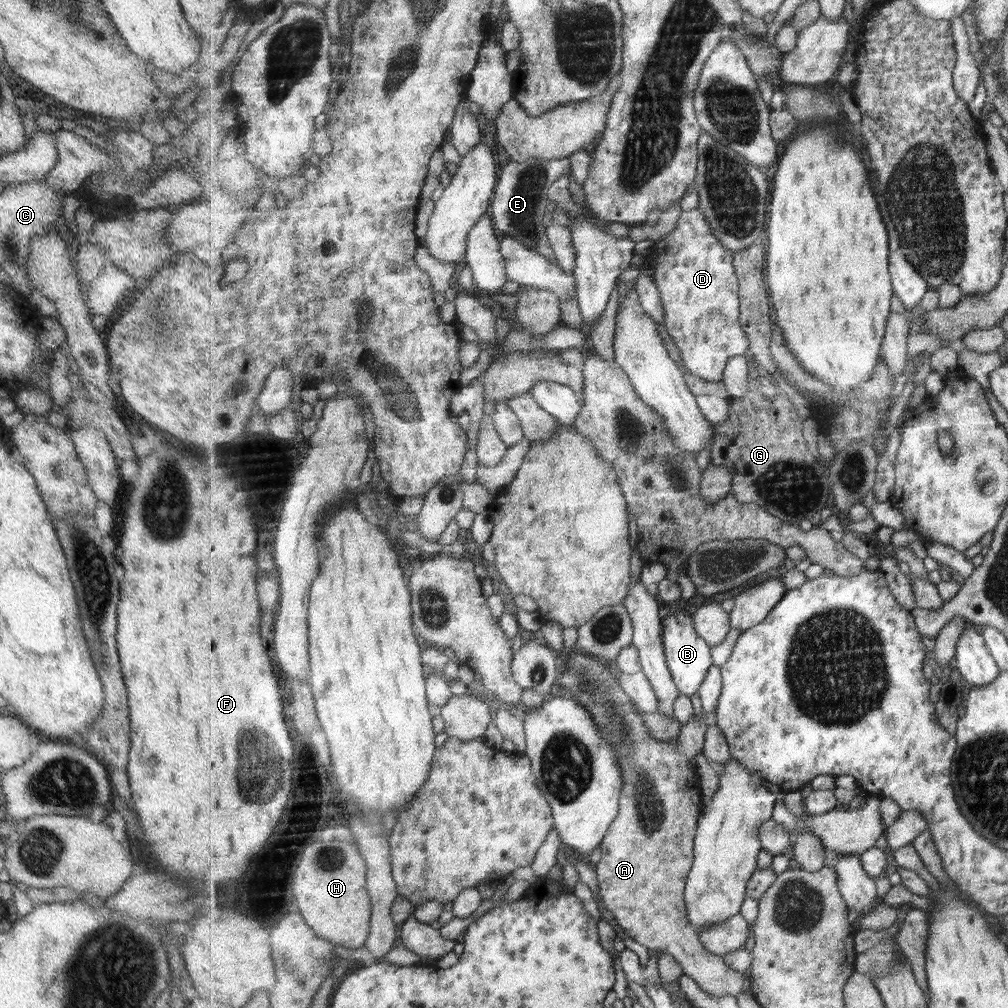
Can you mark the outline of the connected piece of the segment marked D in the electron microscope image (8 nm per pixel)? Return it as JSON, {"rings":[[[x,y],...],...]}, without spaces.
{"rings":[[[697,208],[682,212],[675,228],[661,241],[654,242],[648,251],[648,256],[655,258],[649,259],[647,264],[651,264],[656,270],[653,278],[661,291],[666,330],[672,336],[686,368],[707,382],[723,381],[728,360],[739,355],[743,356],[750,350],[747,333],[740,321],[740,280],[734,264],[734,252],[713,235],[705,214]]]}

